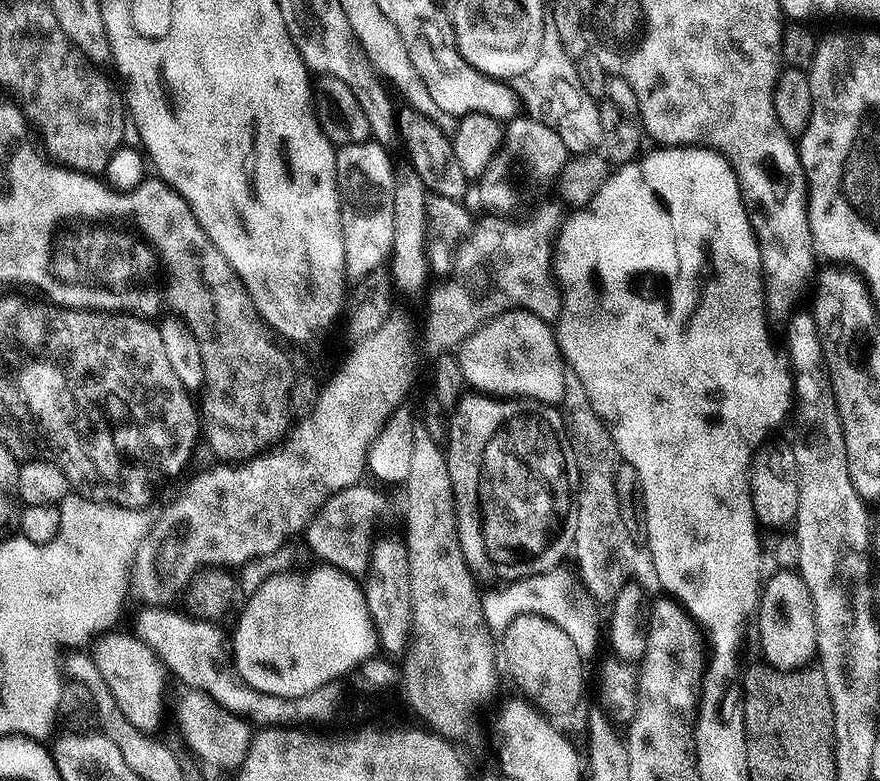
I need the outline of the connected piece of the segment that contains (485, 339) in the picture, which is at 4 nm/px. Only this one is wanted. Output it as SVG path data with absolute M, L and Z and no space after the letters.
M504 312L493 320L487 320L481 328L474 329L465 340L460 341L458 355L465 385L480 394L503 394L508 398L556 406L566 390L563 382L566 365L556 345L553 325L529 312Z

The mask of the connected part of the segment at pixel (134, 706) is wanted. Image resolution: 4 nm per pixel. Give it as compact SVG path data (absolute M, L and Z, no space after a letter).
M109 630L102 636L97 636L90 648L92 660L98 666L110 694L114 698L116 708L138 730L149 734L155 733L156 727L164 720L164 676L166 669L160 660L134 634L128 636L124 632Z

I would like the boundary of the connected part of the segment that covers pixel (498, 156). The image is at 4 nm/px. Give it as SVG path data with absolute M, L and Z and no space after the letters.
M521 114L514 120L507 121L504 129L504 141L494 154L490 166L486 166L484 175L478 181L480 200L492 214L512 214L516 207L527 198L528 192L540 188L543 184L551 185L560 177L570 159L562 138L542 122Z

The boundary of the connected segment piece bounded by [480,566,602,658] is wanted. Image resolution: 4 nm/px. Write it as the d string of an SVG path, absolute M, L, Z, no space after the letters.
M561 566L553 568L550 572L540 572L536 576L527 576L521 580L511 581L507 585L508 592L512 596L508 596L504 600L504 596L499 592L499 587L492 586L489 592L485 591L480 597L480 606L484 615L484 625L488 628L489 633L503 633L504 628L509 622L509 617L504 616L504 604L508 608L516 608L512 610L534 610L536 615L544 616L548 620L553 620L558 626L562 626L562 630L566 630L566 634L570 634L570 642L574 642L574 646L578 646L578 654L585 658L591 658L596 652L596 647L602 644L602 612L597 602L591 594L589 594L580 583L577 573L569 570L567 567Z

